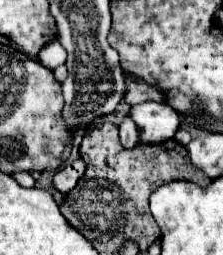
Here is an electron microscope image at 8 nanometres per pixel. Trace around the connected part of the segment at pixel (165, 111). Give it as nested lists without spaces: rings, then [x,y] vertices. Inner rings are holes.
[[[145,101],[145,103],[133,105],[129,115],[137,123],[139,139],[143,143],[167,141],[175,135],[175,131],[181,125],[179,113],[173,107],[169,107],[167,103]]]

